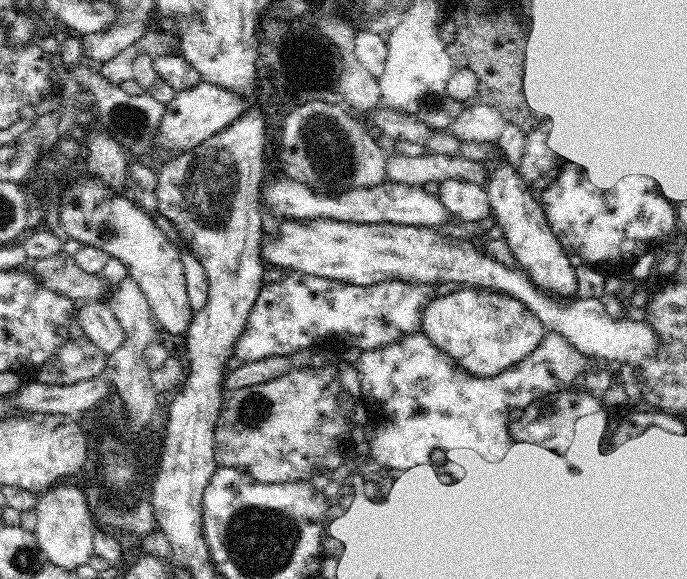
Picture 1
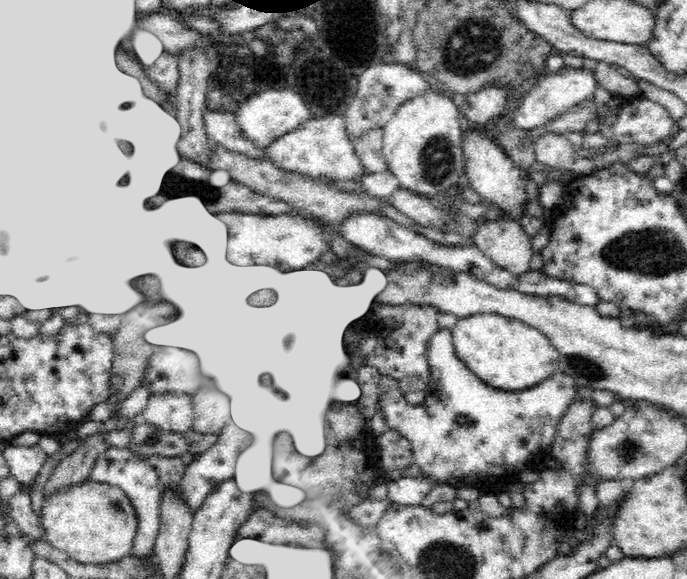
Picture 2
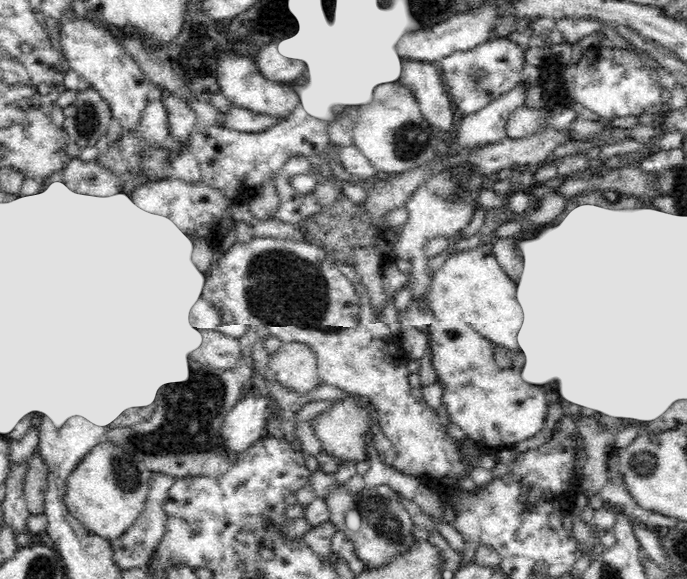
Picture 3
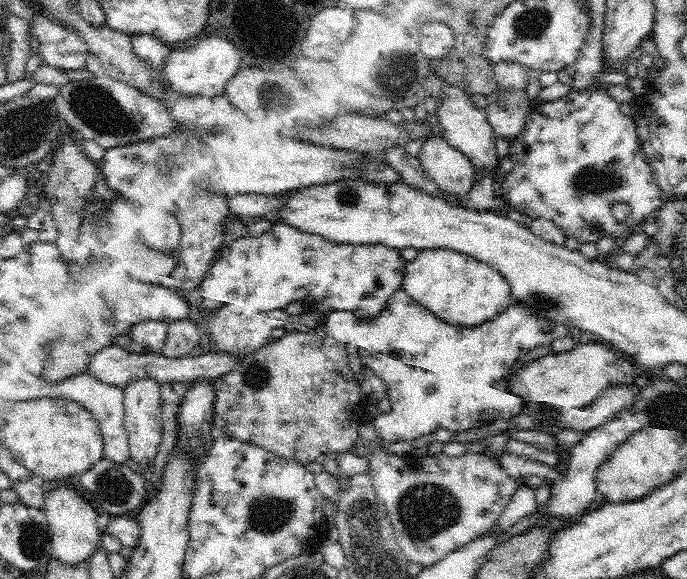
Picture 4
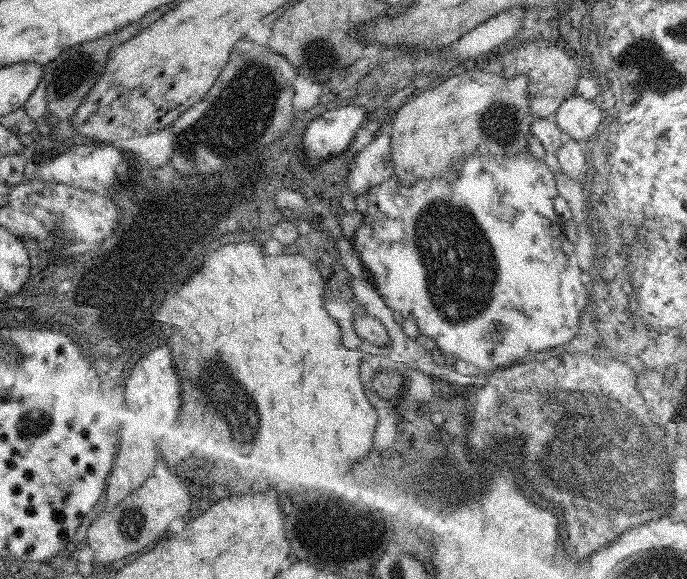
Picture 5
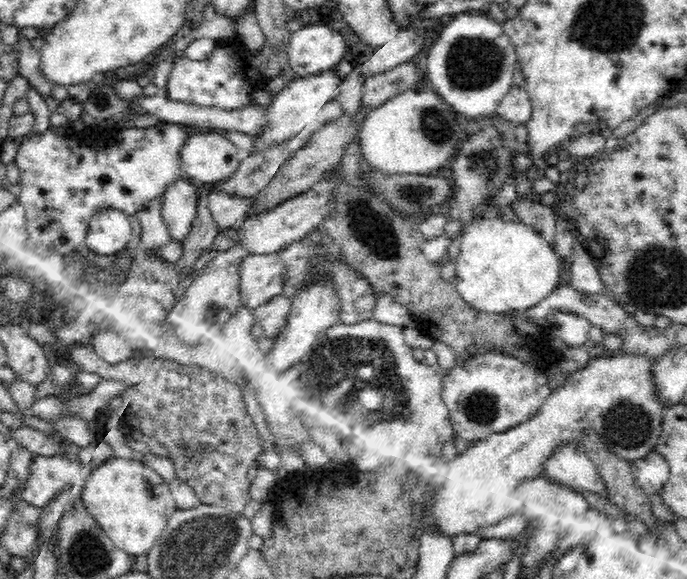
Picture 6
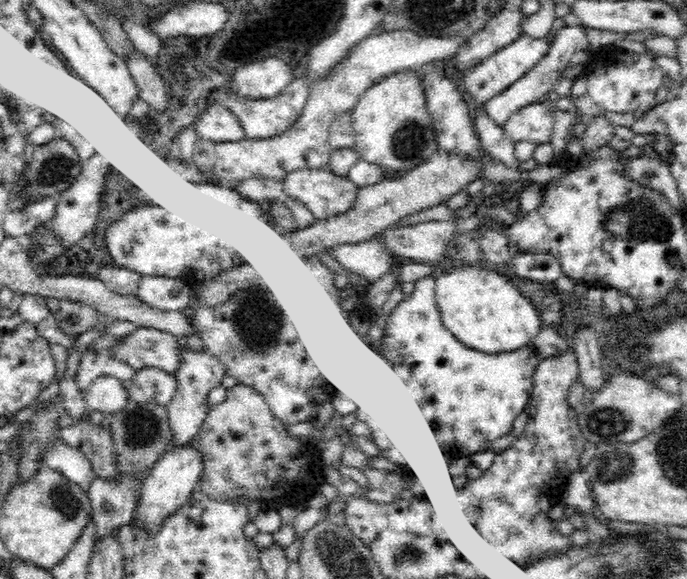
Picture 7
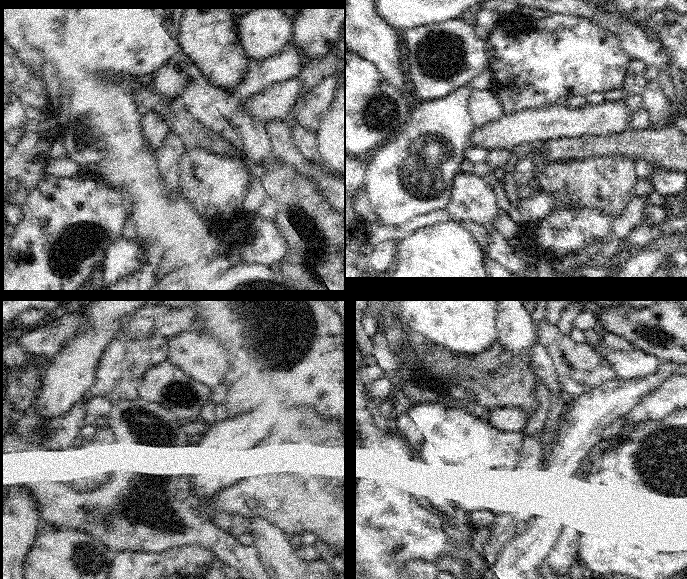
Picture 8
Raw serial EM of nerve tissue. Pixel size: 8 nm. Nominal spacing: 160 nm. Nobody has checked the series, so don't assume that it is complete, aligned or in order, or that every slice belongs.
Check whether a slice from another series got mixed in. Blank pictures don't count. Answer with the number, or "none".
5

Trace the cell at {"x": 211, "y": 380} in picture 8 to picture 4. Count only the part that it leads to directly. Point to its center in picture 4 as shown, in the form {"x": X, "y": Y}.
{"x": 131, "y": 301}

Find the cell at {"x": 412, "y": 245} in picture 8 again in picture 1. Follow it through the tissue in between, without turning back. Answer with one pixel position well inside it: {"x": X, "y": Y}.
{"x": 485, "y": 332}

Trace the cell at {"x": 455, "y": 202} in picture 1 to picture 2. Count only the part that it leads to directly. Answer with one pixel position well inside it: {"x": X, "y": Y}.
{"x": 507, "y": 245}

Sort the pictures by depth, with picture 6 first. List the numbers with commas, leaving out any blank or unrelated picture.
6, 8, 3, 7, 2, 4, 1

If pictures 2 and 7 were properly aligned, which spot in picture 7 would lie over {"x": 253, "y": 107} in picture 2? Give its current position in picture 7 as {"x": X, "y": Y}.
{"x": 220, "y": 85}

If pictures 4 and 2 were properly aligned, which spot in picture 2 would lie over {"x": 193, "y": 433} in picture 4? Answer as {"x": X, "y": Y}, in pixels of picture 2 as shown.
{"x": 221, "y": 510}

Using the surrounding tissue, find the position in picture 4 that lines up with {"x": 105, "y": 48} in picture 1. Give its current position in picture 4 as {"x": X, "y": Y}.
{"x": 60, "y": 25}

